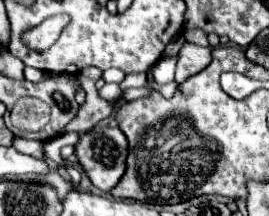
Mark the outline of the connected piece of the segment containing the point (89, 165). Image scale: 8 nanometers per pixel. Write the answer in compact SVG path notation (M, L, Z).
M94 128L80 134L76 142L78 164L84 168L90 182L102 190L110 192L126 170L128 144L120 128Z

